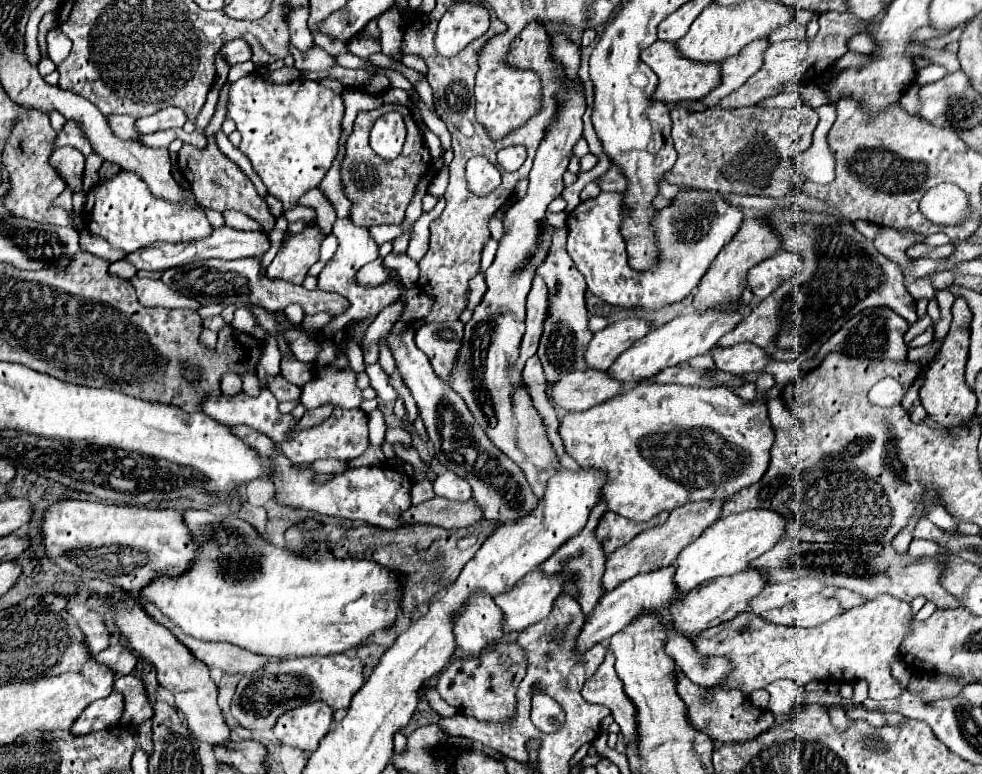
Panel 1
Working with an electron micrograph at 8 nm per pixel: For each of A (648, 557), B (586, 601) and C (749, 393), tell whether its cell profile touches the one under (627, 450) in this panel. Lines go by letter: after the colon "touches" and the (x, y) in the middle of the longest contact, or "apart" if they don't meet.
A: touches (696, 501)
B: touches (605, 503)
C: touches (744, 399)

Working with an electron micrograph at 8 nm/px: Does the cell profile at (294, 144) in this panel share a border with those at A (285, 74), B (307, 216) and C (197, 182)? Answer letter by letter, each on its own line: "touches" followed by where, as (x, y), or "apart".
A: touches (284, 82)
B: touches (291, 209)
C: touches (227, 100)

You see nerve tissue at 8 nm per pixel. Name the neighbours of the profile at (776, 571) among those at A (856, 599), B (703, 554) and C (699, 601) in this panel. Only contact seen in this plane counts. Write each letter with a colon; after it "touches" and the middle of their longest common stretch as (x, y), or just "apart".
A: touches (853, 591)
B: touches (767, 551)
C: touches (763, 570)

